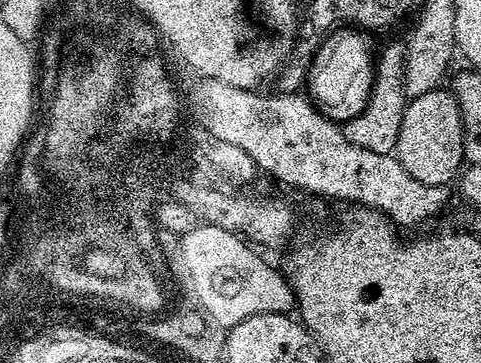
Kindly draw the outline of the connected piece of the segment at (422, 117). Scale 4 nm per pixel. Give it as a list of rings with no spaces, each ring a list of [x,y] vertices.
[[[437,87],[429,93],[420,96],[412,96],[408,99],[407,109],[403,112],[401,120],[401,130],[397,134],[397,146],[394,155],[405,166],[417,182],[425,182],[429,186],[447,186],[450,180],[460,175],[464,167],[463,159],[463,119],[459,113],[459,102],[450,91]]]

